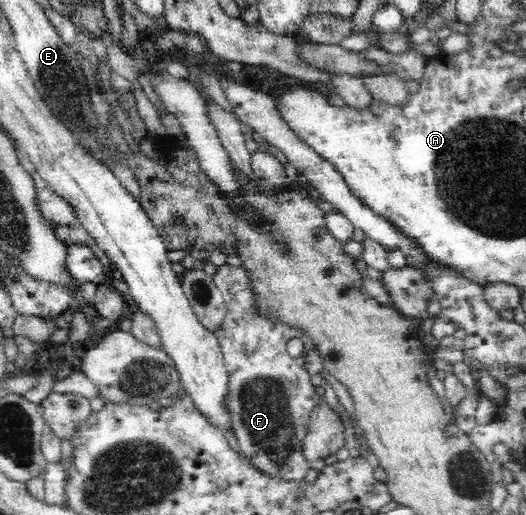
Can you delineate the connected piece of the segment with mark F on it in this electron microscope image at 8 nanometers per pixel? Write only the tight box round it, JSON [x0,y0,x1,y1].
[212,263,321,483]

